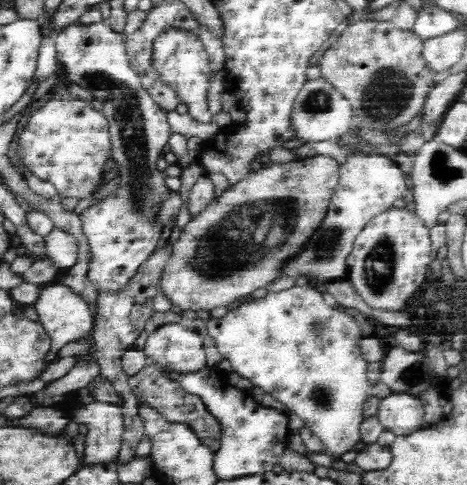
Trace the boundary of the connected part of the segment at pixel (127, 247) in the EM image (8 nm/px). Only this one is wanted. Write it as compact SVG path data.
M75 21L60 28L54 38L61 72L71 83L89 90L94 98L103 102L102 113L107 120L109 147L111 147L108 151L108 161L113 164L115 178L117 178L117 188L113 188L106 198L98 200L96 204L79 214L90 252L87 281L95 287L98 294L123 292L143 262L155 252L155 248L159 246L157 242L163 236L165 226L160 215L170 198L170 190L166 182L168 176L157 168L157 160L163 156L163 150L169 144L172 130L167 113L145 90L139 75L130 67L123 38L113 32L105 21L88 25Z

